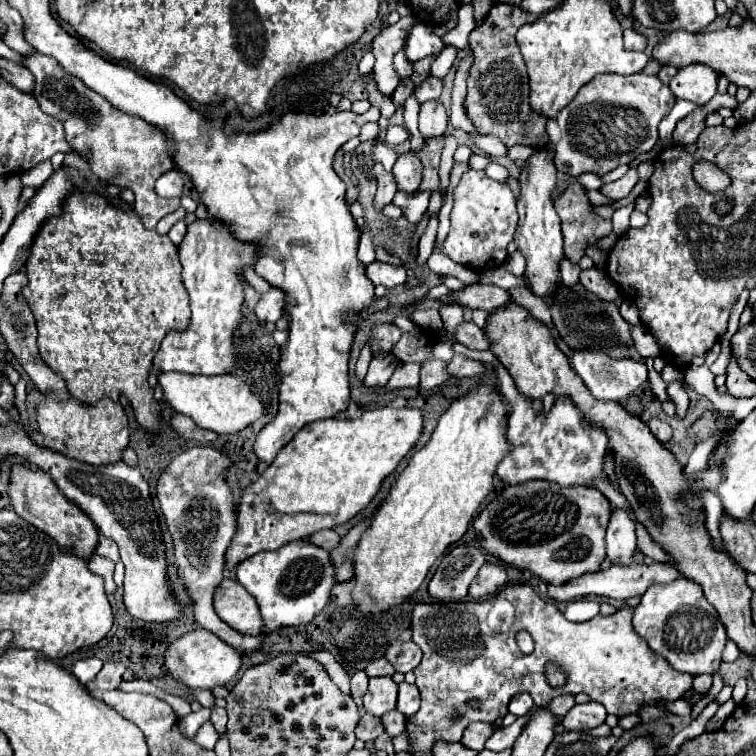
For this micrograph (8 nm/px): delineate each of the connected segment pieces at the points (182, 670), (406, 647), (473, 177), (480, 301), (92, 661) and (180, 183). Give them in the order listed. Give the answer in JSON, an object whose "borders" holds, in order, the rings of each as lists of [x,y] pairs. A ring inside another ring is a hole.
{"borders":[[[[196,628],[184,636],[180,636],[168,650],[166,650],[166,668],[172,676],[180,678],[186,686],[190,688],[216,688],[216,686],[226,686],[236,672],[240,670],[240,652],[220,640],[214,632]]],[[[392,642],[386,650],[386,660],[394,666],[394,670],[406,674],[420,664],[422,650],[414,642]]],[[[466,170],[454,188],[454,206],[450,212],[450,232],[446,240],[438,246],[442,254],[450,256],[454,262],[474,270],[486,272],[504,264],[508,256],[508,244],[512,242],[516,228],[516,204],[514,194],[508,184],[490,180],[480,170]]],[[[472,284],[462,290],[448,292],[448,302],[468,306],[468,308],[482,308],[486,312],[492,312],[500,306],[504,306],[510,300],[510,294],[498,286],[488,284]]],[[[84,658],[80,660],[80,672],[74,670],[74,674],[80,678],[80,682],[90,682],[102,668],[102,660],[98,658]]],[[[170,170],[168,174],[156,180],[156,194],[160,194],[162,198],[182,196],[182,188],[184,188],[184,174],[180,170]]]]}

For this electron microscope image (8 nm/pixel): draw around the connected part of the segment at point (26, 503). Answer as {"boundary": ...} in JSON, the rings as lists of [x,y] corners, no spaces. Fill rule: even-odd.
{"boundary":[[[14,464],[10,470],[8,496],[12,500],[14,512],[28,524],[52,536],[60,548],[72,548],[82,558],[88,558],[88,554],[94,552],[98,544],[98,530],[94,522],[54,486],[54,480],[44,470],[32,468],[30,464]]]}

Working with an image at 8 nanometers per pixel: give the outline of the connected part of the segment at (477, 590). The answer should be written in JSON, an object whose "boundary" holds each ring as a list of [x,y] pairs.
{"boundary":[[[486,562],[486,564],[484,564],[484,570],[480,570],[480,574],[476,576],[476,582],[472,582],[468,594],[470,594],[472,598],[490,596],[490,594],[494,594],[500,586],[504,586],[506,582],[508,582],[506,568],[504,568],[502,564]]]}

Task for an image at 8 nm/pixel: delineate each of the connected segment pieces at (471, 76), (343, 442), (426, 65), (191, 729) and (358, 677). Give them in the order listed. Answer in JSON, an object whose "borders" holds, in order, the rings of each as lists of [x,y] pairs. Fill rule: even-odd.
{"borders":[[[[494,4],[490,8],[490,12],[486,14],[482,26],[478,26],[470,32],[474,62],[472,62],[470,72],[468,72],[468,94],[466,94],[466,100],[464,100],[464,108],[466,108],[466,114],[468,114],[470,122],[476,126],[476,130],[480,134],[492,134],[492,136],[500,138],[506,146],[514,146],[514,144],[524,144],[524,146],[534,146],[534,148],[548,146],[548,134],[546,134],[546,128],[544,128],[546,118],[540,112],[536,112],[534,108],[530,108],[530,104],[528,104],[526,64],[520,56],[520,50],[516,50],[516,38],[514,38],[514,34],[518,32],[518,28],[522,24],[534,22],[536,18],[538,16],[528,14],[518,6]]],[[[378,408],[368,410],[356,420],[318,420],[304,426],[274,458],[274,462],[264,470],[264,474],[252,482],[244,492],[238,506],[238,528],[232,544],[226,552],[225,566],[230,571],[249,558],[264,552],[276,550],[292,540],[302,540],[318,530],[334,528],[354,518],[364,510],[370,500],[380,490],[382,480],[394,472],[398,462],[408,454],[408,450],[418,440],[422,430],[422,412],[416,408]]],[[[432,56],[432,58],[422,58],[422,60],[418,60],[418,62],[414,64],[414,72],[412,72],[412,76],[410,76],[410,80],[414,82],[414,86],[418,86],[418,84],[430,74],[430,64],[434,62],[434,58],[436,58],[436,56]]],[[[202,708],[200,712],[190,712],[188,716],[180,718],[180,722],[178,722],[180,734],[186,736],[186,738],[194,738],[196,732],[198,732],[198,728],[200,728],[204,722],[208,722],[208,716],[210,716],[210,710],[208,710],[208,708]]],[[[364,670],[358,672],[358,674],[354,674],[354,676],[352,676],[352,696],[354,696],[354,698],[356,698],[356,696],[362,696],[368,683],[369,677],[366,676]]]]}

